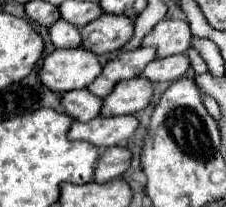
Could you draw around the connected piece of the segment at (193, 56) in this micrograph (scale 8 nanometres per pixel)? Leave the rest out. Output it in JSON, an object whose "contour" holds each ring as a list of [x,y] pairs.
{"contour":[[[189,48],[189,50],[187,50],[187,56],[189,56],[189,60],[191,60],[191,66],[193,66],[195,74],[201,74],[201,72],[205,72],[205,70],[207,70],[205,60],[197,54],[197,50],[195,50],[195,48]]]}

